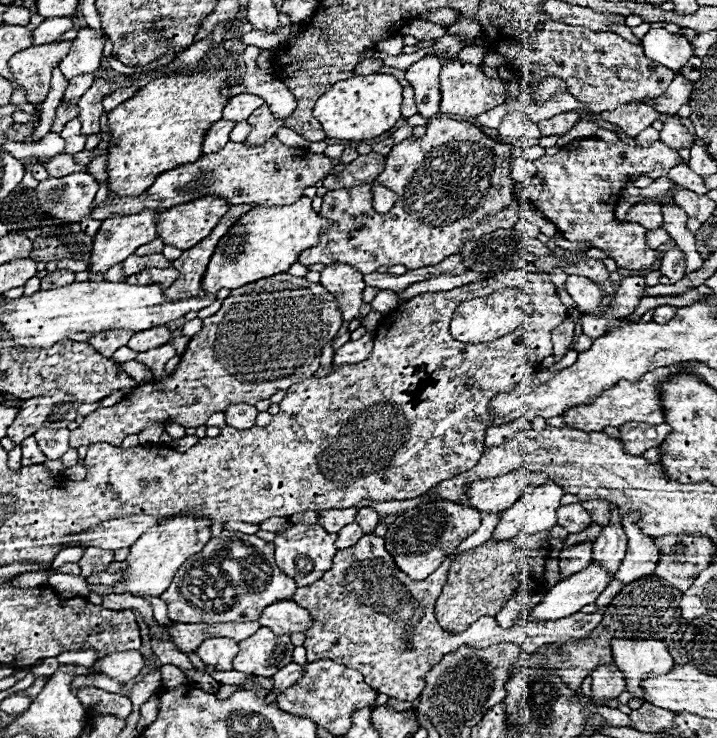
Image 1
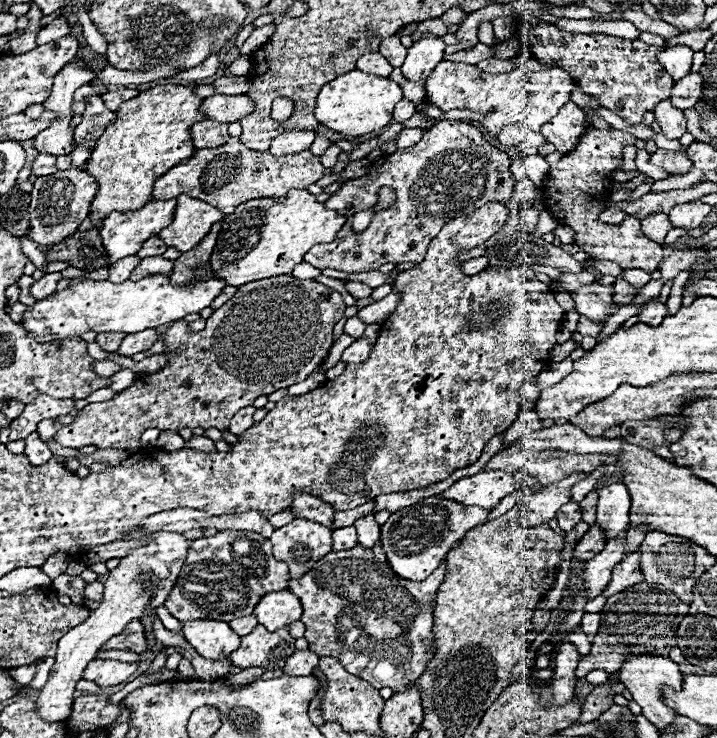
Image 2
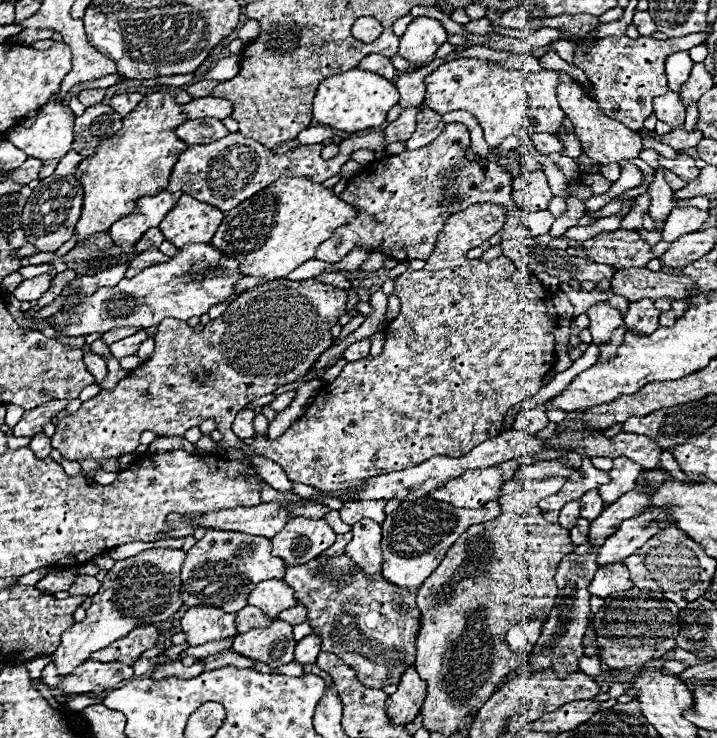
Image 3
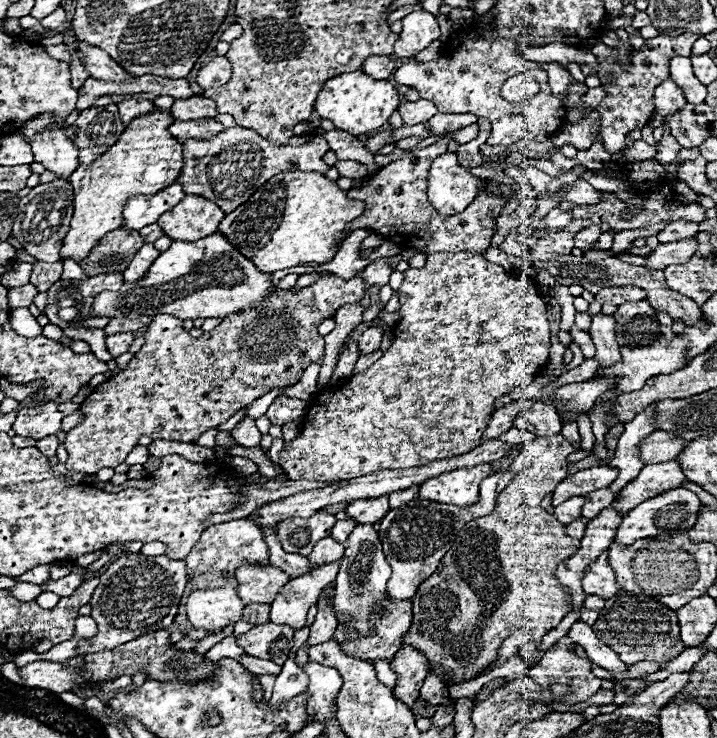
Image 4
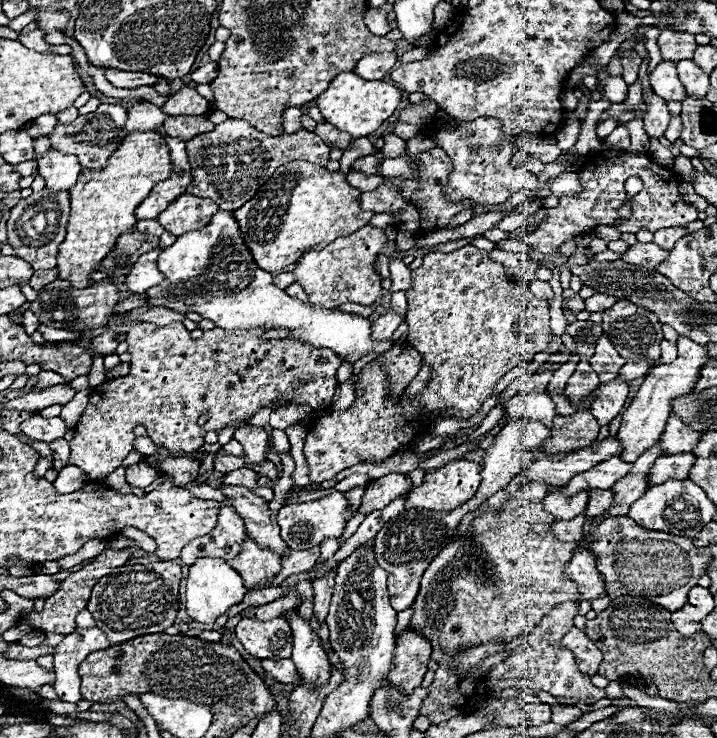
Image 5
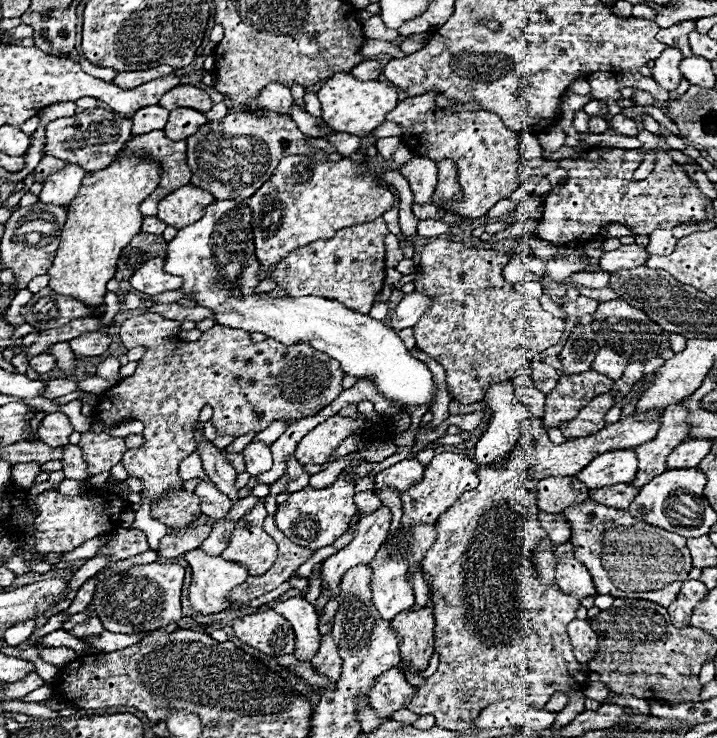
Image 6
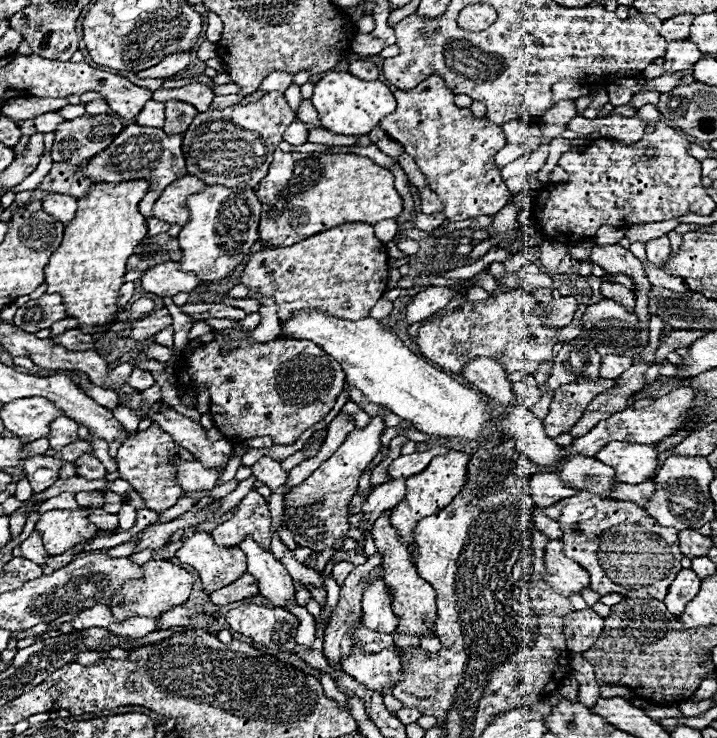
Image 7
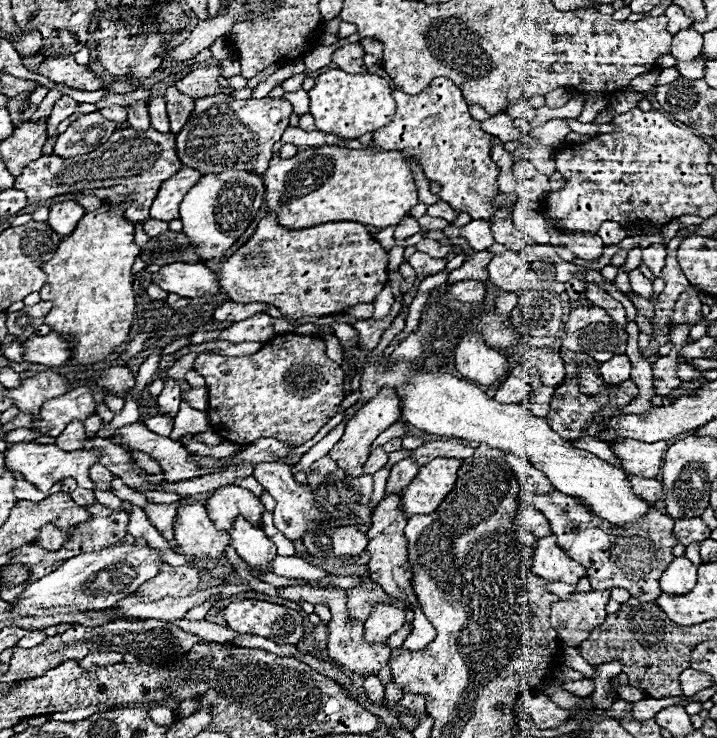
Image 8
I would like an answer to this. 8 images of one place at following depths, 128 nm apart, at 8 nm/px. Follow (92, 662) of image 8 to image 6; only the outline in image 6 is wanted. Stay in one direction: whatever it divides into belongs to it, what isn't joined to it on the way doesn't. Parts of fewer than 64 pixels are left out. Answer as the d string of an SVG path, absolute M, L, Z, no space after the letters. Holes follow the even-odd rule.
M66 647L38 648L38 655L46 662L63 669L71 661L77 658L72 649Z

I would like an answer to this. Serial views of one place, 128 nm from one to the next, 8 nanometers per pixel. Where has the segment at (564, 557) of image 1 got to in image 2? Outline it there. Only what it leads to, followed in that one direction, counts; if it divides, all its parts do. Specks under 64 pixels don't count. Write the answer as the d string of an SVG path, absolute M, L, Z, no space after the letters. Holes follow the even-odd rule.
M594 524L590 526L590 530L584 534L584 538L576 544L574 548L574 558L580 558L582 562L588 562L592 560L600 550L604 550L604 536L602 536L602 530Z

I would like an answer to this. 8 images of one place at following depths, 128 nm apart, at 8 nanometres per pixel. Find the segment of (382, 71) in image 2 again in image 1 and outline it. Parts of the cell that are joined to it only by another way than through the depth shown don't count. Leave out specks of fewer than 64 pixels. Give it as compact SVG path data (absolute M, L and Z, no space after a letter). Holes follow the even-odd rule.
M364 58L364 60L360 60L360 62L356 64L354 72L356 72L356 74L374 74L374 72L378 72L382 66L384 66L384 62L382 62L382 60Z

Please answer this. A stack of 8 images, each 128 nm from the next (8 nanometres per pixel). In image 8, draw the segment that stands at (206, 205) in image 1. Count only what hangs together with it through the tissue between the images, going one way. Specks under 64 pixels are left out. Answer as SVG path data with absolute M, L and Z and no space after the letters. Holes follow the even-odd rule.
M182 168L180 172L176 172L172 178L168 178L160 190L156 200L152 202L150 208L150 218L154 220L164 220L164 222L172 222L180 218L178 206L180 206L180 198L184 198L184 194L200 180L200 172L194 168Z

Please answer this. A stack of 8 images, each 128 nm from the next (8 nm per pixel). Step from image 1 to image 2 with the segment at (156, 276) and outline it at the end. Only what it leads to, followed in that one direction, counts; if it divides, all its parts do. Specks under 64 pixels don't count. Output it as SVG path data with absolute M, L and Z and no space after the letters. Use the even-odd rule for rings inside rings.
M150 256L144 258L132 272L130 278L146 278L148 274L170 274L172 276L172 260L166 260L162 256Z

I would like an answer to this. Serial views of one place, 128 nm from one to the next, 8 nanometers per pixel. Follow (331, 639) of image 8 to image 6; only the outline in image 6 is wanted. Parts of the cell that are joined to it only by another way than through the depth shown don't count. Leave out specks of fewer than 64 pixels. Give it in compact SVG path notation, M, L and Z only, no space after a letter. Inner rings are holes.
M392 668L376 680L368 702L380 718L390 720L396 710L402 710L408 702L412 702L412 694L416 694L416 686L412 686L398 668Z

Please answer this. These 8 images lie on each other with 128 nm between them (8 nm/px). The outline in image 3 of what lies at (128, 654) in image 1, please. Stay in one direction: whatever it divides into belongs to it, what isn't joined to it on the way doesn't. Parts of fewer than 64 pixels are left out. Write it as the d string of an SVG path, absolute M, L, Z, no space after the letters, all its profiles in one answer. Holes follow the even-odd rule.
M88 660L82 666L78 666L70 676L58 678L56 676L56 666L48 664L42 670L42 680L50 688L58 688L64 694L88 694L94 686L110 688L126 678L132 678L134 670L128 664L122 662L96 662Z

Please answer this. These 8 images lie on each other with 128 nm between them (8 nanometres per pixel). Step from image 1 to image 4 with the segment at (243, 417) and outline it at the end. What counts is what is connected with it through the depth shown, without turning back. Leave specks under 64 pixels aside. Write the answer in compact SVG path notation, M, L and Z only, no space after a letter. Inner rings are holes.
M242 418L230 434L232 434L232 438L234 438L240 446L246 446L246 448L256 448L256 446L260 446L262 434L260 434L260 430L256 428L256 424L254 424L252 418Z

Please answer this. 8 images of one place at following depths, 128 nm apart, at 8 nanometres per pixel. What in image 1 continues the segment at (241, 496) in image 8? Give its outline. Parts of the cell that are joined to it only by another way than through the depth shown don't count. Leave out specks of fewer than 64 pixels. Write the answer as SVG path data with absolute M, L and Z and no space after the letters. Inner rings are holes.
M282 600L268 606L262 612L258 624L268 626L274 634L284 634L284 636L290 636L296 632L304 634L306 628L312 624L312 616L306 608L298 606L296 602Z

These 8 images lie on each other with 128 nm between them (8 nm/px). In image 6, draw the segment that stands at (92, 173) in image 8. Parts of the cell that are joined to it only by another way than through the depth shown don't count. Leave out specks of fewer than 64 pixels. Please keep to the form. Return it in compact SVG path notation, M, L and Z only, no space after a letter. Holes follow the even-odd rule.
M152 130L150 134L142 134L142 136L132 136L124 148L148 154L152 158L156 158L162 168L162 182L160 186L140 204L140 212L142 216L156 216L156 206L158 202L168 196L172 190L186 186L190 182L190 170L186 166L186 140L168 140L166 134L162 130Z

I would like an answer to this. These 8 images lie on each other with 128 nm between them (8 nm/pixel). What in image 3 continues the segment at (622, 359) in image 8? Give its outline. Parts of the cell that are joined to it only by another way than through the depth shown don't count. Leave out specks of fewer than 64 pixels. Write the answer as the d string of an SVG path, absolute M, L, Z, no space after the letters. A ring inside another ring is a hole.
M598 302L594 306L590 306L586 310L588 318L590 318L590 332L594 342L604 344L608 342L610 334L624 322L620 318L620 312L616 308L612 308L608 302Z

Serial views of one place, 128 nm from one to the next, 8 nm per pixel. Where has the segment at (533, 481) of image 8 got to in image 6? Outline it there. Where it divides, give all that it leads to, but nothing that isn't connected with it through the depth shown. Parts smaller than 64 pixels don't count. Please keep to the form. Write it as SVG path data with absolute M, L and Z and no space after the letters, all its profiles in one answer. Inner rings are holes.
M556 476L556 478L546 478L538 482L540 512L562 514L568 506L576 506L586 500L588 500L588 488L574 476L570 478Z

